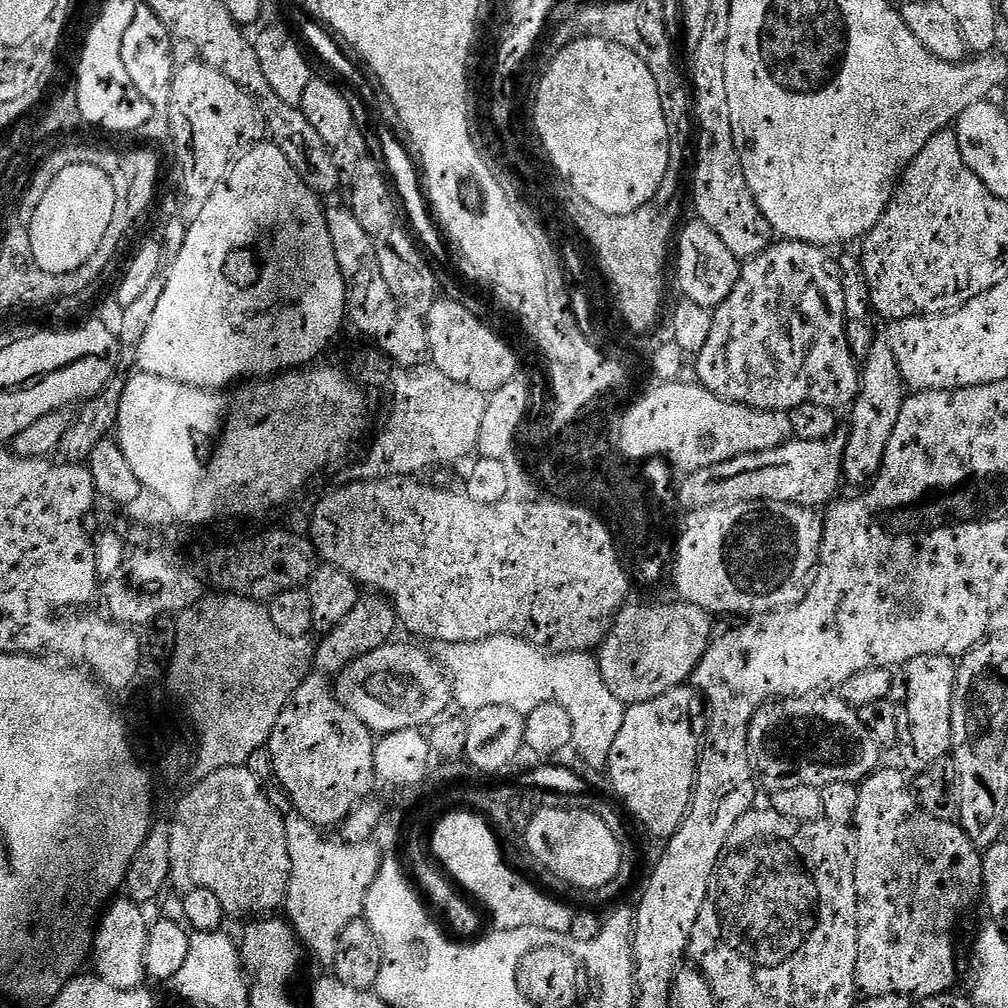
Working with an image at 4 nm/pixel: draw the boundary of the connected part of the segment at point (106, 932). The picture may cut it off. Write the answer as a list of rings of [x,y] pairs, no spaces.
[[[127,898],[115,899],[104,911],[95,927],[93,933],[92,963],[94,972],[101,980],[112,988],[124,990],[126,984],[123,979],[130,980],[133,976],[138,982],[143,981],[146,976],[145,958],[148,944],[149,921],[143,914],[143,907]]]

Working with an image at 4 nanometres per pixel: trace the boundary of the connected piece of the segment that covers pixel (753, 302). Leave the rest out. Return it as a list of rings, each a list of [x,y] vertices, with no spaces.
[[[787,238],[781,239],[779,242],[773,242],[768,245],[768,249],[762,254],[758,254],[752,260],[743,261],[742,267],[740,269],[740,277],[738,282],[734,284],[733,289],[730,290],[730,298],[726,298],[726,302],[722,302],[719,306],[712,312],[712,322],[713,326],[710,329],[710,336],[708,337],[706,344],[702,346],[700,352],[695,357],[696,360],[696,376],[695,379],[699,383],[703,384],[704,387],[709,388],[711,392],[716,393],[717,396],[731,397],[733,401],[743,402],[745,405],[751,406],[757,410],[791,410],[793,408],[800,408],[803,404],[810,404],[813,402],[819,402],[824,406],[832,406],[828,404],[844,404],[847,402],[852,402],[856,399],[857,393],[860,391],[861,387],[861,369],[858,367],[858,362],[856,366],[856,360],[852,357],[852,350],[854,351],[853,345],[850,343],[850,337],[846,327],[846,321],[844,319],[844,311],[846,310],[846,302],[844,301],[844,287],[842,286],[842,278],[840,277],[840,265],[838,263],[837,257],[831,256],[829,249],[827,247],[818,244],[807,244],[804,240],[790,240]]]

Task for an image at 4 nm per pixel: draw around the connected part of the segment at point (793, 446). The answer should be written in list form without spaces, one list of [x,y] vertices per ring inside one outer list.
[[[832,436],[825,440],[802,440],[794,438],[785,444],[780,444],[776,448],[771,448],[769,451],[736,456],[734,459],[727,460],[724,463],[715,464],[712,470],[715,475],[722,474],[721,476],[757,473],[759,471],[764,474],[764,484],[768,484],[768,480],[770,480],[772,501],[786,502],[787,504],[794,504],[803,508],[818,508],[818,505],[825,505],[833,499],[833,496],[836,494],[834,492],[839,482],[842,482],[844,476],[844,446],[840,444],[835,446],[835,440],[836,438]]]

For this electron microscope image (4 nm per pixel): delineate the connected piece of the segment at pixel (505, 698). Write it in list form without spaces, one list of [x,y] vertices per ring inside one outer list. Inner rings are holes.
[[[514,632],[496,633],[484,640],[472,640],[470,642],[449,643],[441,641],[437,645],[436,658],[441,667],[447,672],[450,681],[450,694],[464,708],[463,711],[473,712],[488,705],[510,706],[525,716],[532,713],[538,705],[546,702],[556,702],[562,706],[569,706],[576,722],[576,737],[572,740],[580,740],[578,744],[590,744],[592,736],[588,730],[588,720],[592,716],[592,706],[598,704],[598,692],[606,692],[608,687],[600,674],[597,659],[584,652],[560,652],[551,653],[546,647],[530,642],[526,638],[514,635]]]

